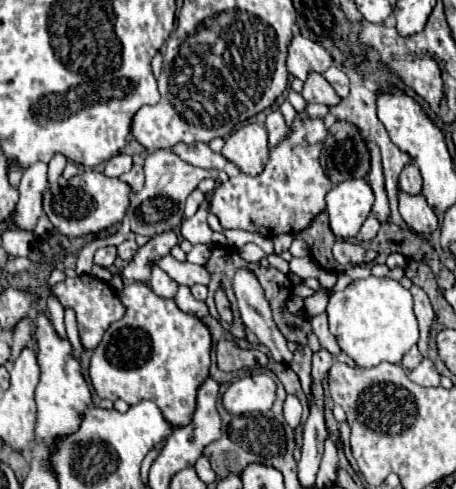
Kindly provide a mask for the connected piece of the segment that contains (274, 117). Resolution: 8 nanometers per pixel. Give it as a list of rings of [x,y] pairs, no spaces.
[[[275,109],[267,115],[265,127],[267,127],[267,133],[269,133],[269,145],[277,145],[277,141],[283,141],[285,133],[289,133],[289,127],[287,127],[279,109]]]

